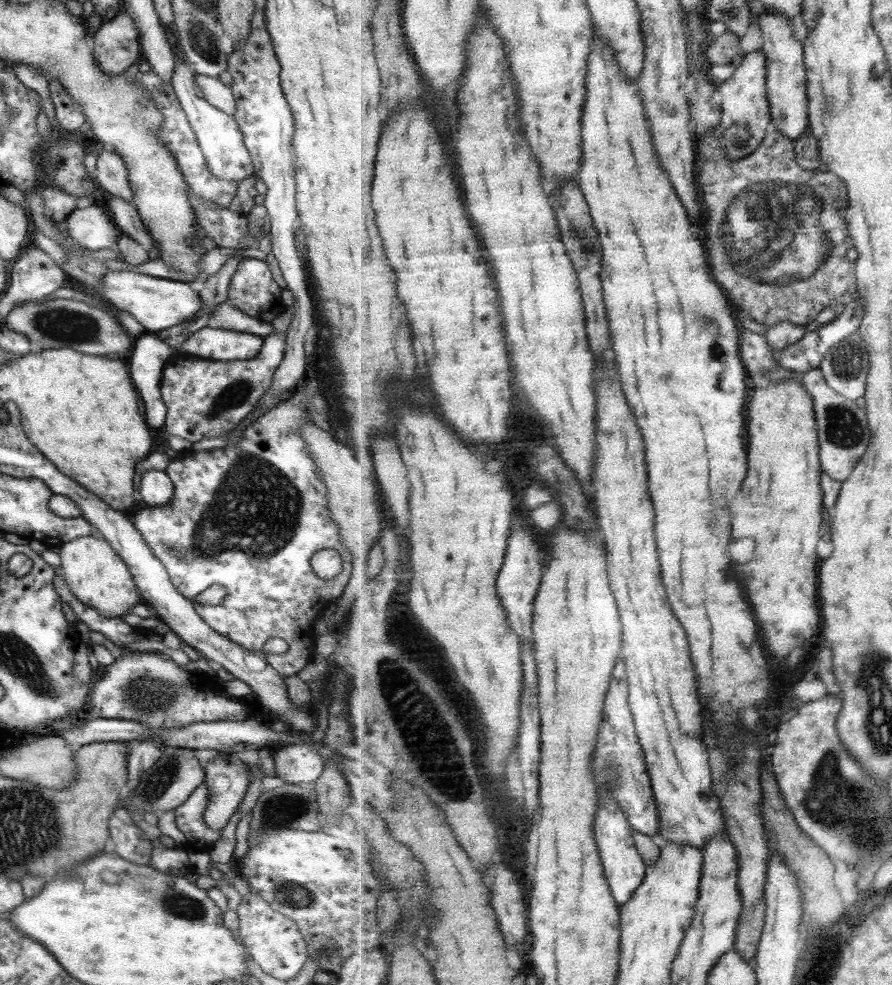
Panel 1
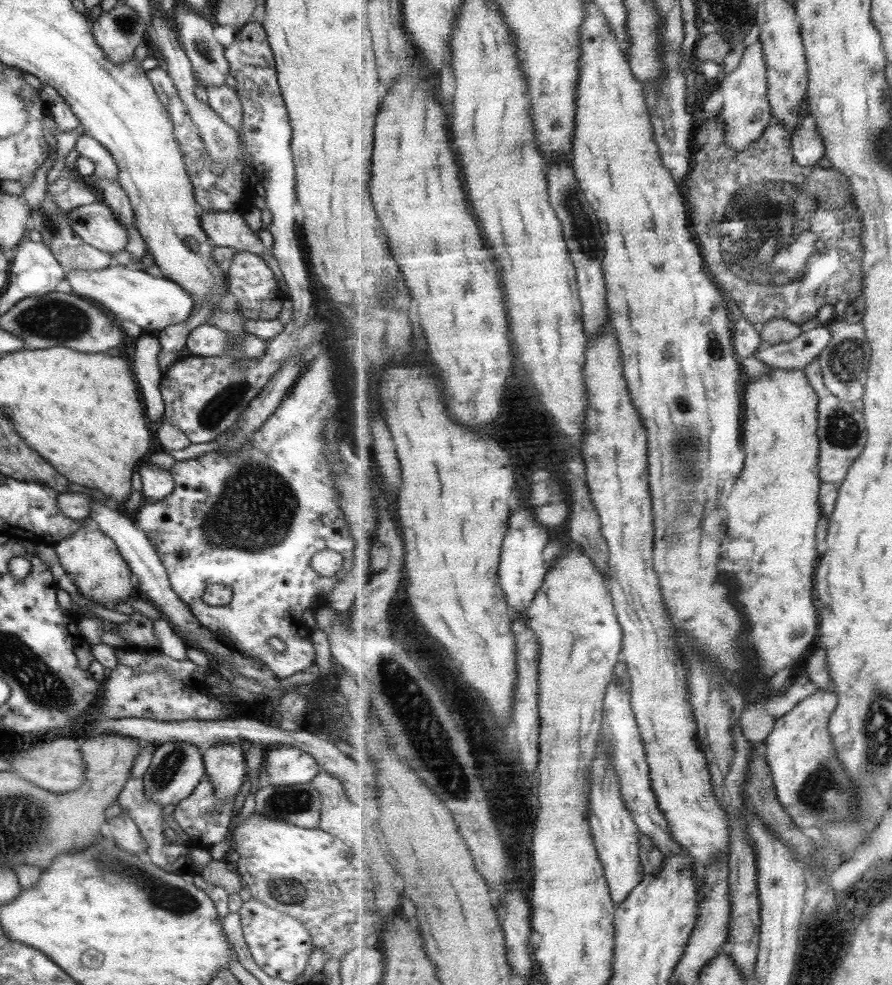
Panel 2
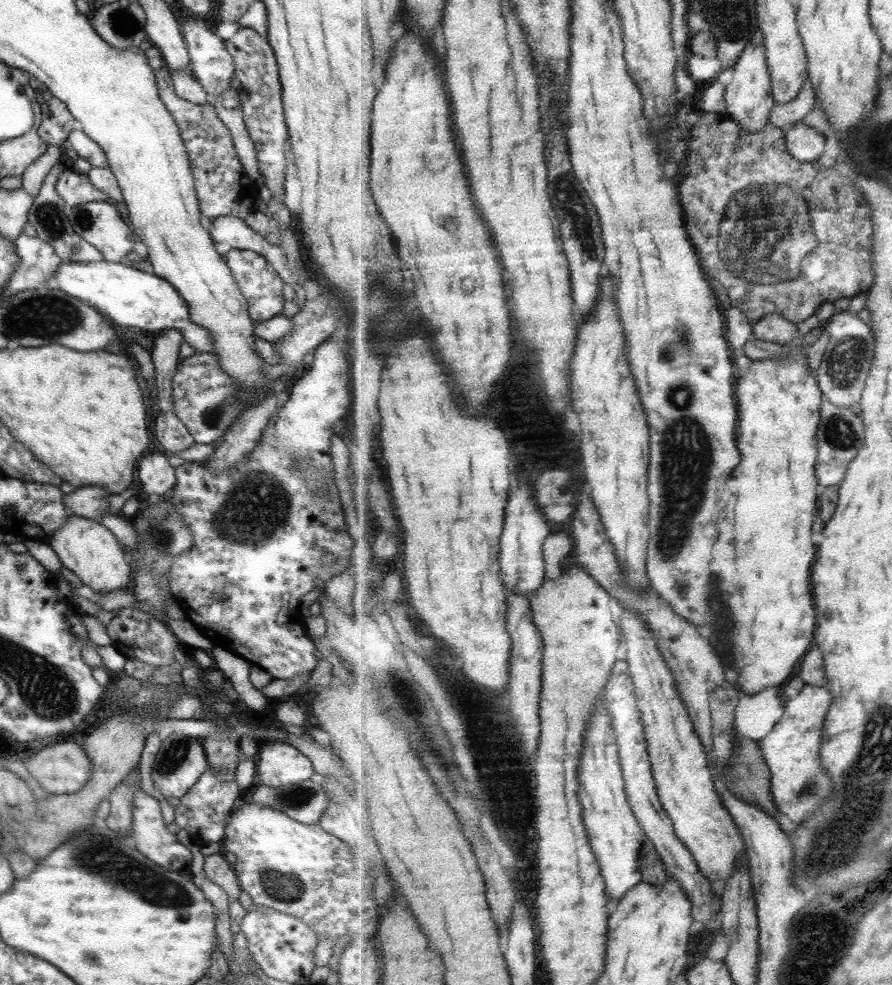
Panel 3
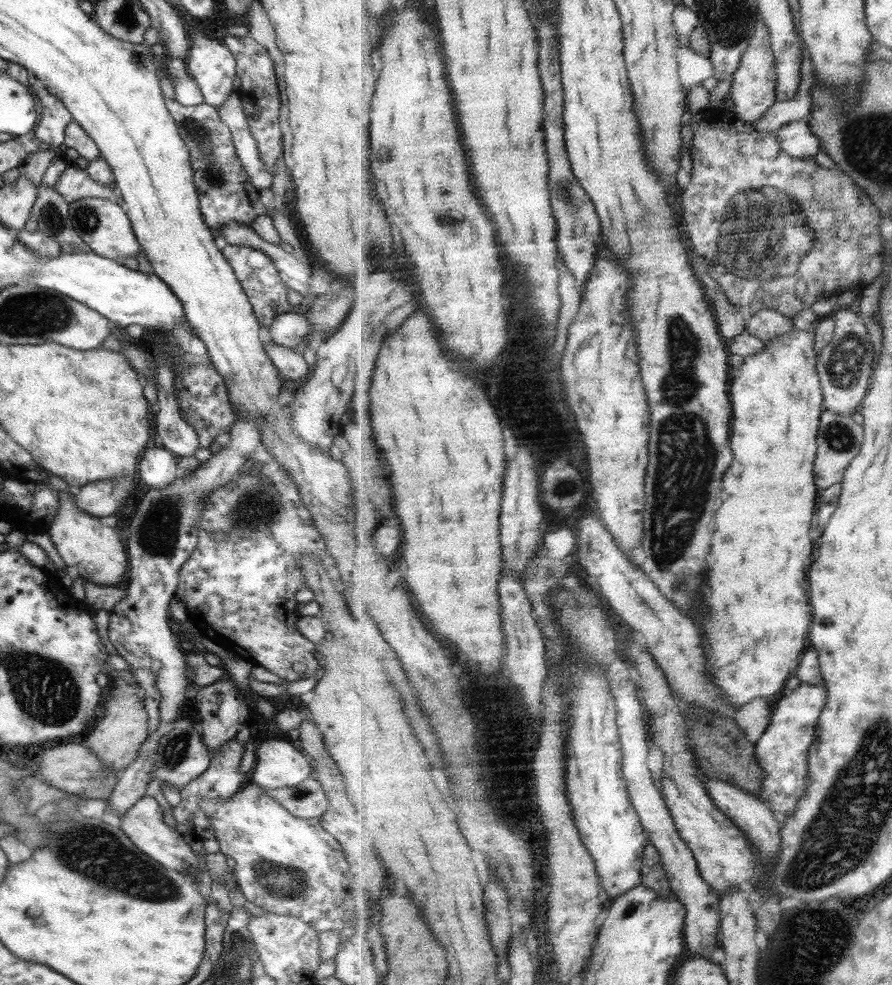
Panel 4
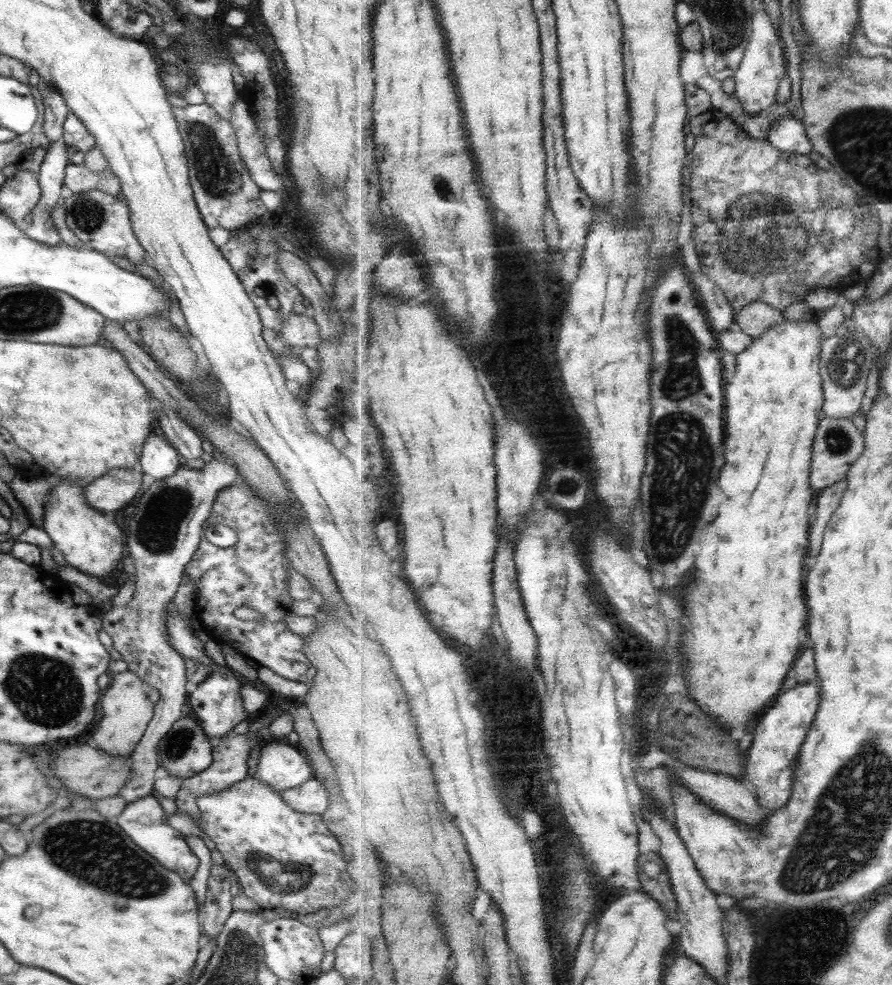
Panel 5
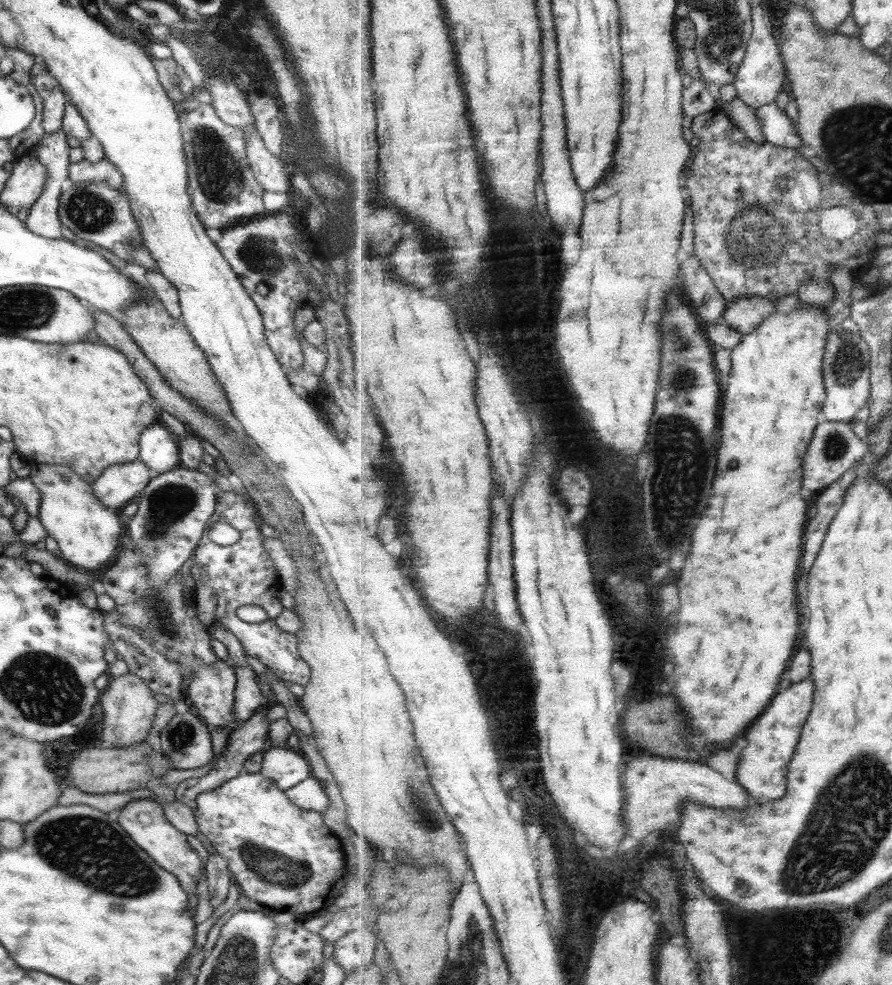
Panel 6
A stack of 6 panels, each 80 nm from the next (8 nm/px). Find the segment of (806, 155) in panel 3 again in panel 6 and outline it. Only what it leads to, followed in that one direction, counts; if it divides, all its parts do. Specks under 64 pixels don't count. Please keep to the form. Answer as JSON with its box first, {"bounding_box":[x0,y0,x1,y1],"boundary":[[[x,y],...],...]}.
{"bounding_box":[756,103,805,149],"boundary":[[[776,103],[756,108],[767,142],[783,148],[794,149],[805,146],[803,139],[797,134],[796,124],[791,122],[785,111]]]}

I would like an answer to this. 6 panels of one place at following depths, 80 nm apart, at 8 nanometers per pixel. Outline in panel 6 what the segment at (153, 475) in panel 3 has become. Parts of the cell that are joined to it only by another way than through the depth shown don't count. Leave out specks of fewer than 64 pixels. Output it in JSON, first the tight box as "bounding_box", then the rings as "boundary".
{"bounding_box":[137,421,180,473],"boundary":[[[155,421],[139,433],[137,459],[149,470],[160,473],[177,468],[180,464],[177,441],[162,422]]]}

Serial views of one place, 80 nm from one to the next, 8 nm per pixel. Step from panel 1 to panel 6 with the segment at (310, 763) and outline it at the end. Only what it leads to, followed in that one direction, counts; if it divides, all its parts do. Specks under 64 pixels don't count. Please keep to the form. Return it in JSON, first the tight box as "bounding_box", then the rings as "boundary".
{"bounding_box":[259,746,311,792],"boundary":[[[267,746],[261,754],[259,774],[273,780],[275,787],[283,792],[311,776],[308,761],[296,750]]]}

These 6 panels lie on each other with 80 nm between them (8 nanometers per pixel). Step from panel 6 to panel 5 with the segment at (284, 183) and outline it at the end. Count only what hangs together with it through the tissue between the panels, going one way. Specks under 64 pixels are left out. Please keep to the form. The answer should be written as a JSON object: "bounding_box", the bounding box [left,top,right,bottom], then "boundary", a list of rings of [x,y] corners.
{"bounding_box":[231,98,283,192],"boundary":[[[239,98],[231,107],[231,126],[235,129],[239,156],[244,162],[250,179],[260,188],[269,192],[283,192],[283,178],[273,171],[265,154],[265,147],[248,106]]]}

